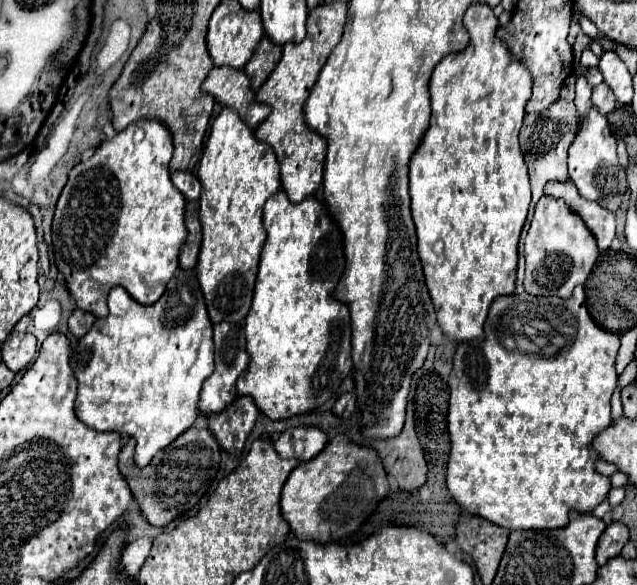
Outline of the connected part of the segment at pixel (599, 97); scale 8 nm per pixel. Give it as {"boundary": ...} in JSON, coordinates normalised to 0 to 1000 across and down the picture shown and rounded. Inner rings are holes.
{"boundary":[[[943,142],[931,152],[931,179],[937,179],[947,197],[953,197],[965,186],[965,162],[950,142]]]}

